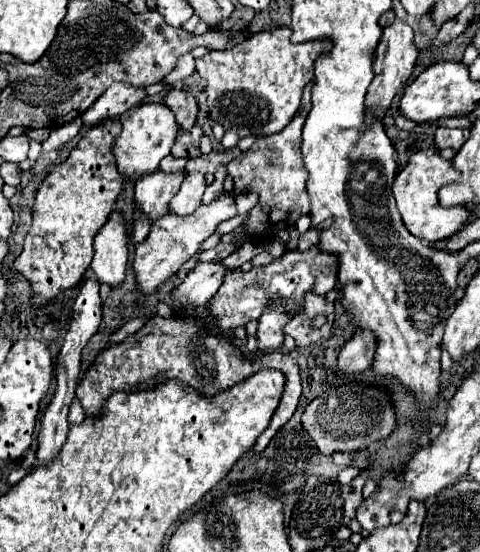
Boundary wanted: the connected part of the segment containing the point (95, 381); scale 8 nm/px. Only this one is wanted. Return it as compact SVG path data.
M153 316L143 328L149 332L139 340L139 332L127 338L125 342L111 346L103 352L99 352L99 360L91 364L91 368L85 372L83 380L77 384L77 398L85 410L87 416L95 418L103 410L105 402L113 392L139 392L139 390L151 390L167 380L181 380L195 390L199 390L203 396L215 396L251 374L259 372L263 366L279 370L285 374L285 390L281 396L281 402L271 418L269 428L257 438L253 450L255 454L261 454L269 440L277 434L277 430L287 424L287 420L293 416L297 404L299 404L299 392L301 392L301 378L299 378L299 368L293 358L281 352L273 352L269 356L259 358L257 362L251 362L243 358L239 348L231 346L229 342L223 342L219 338L209 336L203 332L203 324L193 318L183 318L183 316L173 316L173 318L161 318Z

